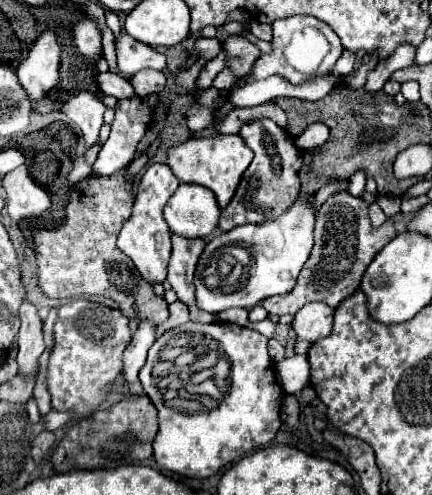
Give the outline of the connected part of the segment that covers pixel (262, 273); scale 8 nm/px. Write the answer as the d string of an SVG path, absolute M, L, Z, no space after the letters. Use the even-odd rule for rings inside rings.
M313 195L299 197L283 215L279 215L273 221L263 221L259 225L241 225L237 229L231 229L227 233L221 233L213 237L213 241L207 243L207 247L223 247L231 243L241 243L251 251L253 265L249 275L249 285L235 293L221 293L215 289L209 289L203 279L195 279L197 289L197 305L203 311L217 313L221 309L240 307L250 311L257 303L261 303L267 297L289 293L295 287L297 275L303 269L305 261L309 259L311 247L313 247L313 223L315 223L315 211L313 211ZM233 297L233 303L231 303Z

